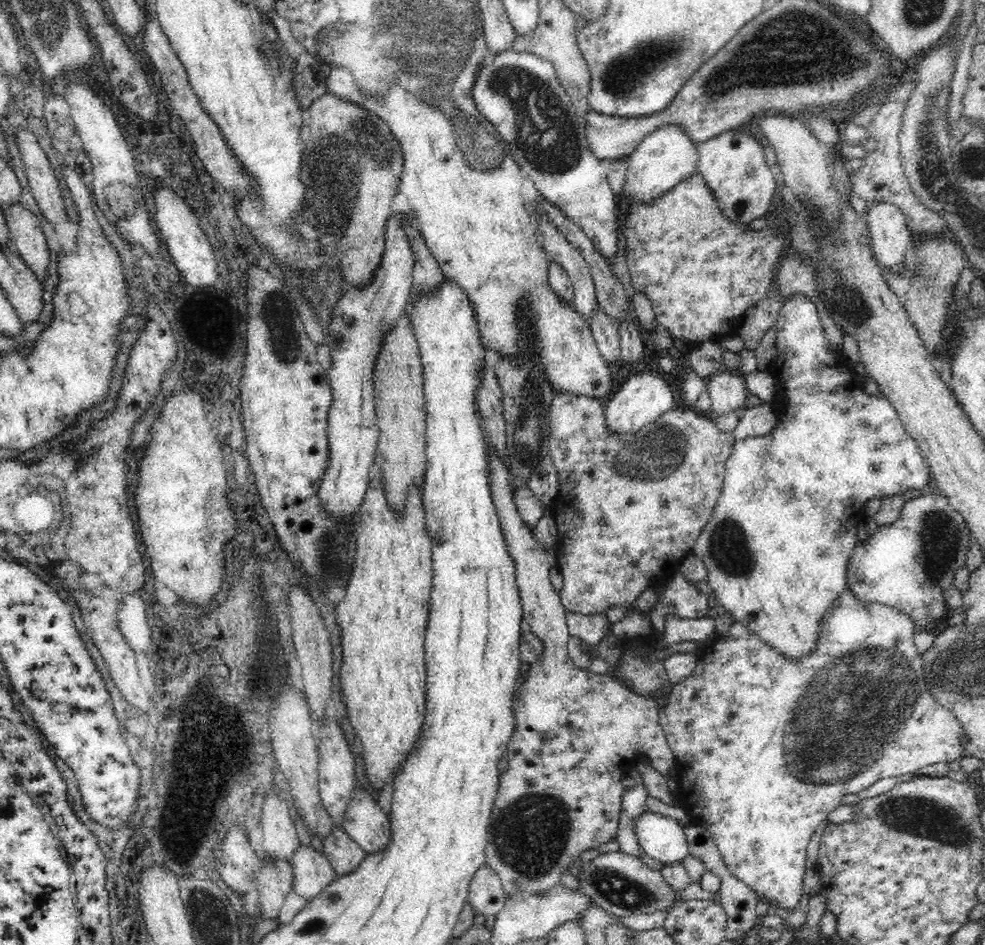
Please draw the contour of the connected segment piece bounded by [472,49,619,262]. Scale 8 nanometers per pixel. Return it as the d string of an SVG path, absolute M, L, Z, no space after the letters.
M514 49L490 54L484 64L480 64L472 97L481 115L504 137L513 160L526 172L526 178L534 183L540 195L573 220L592 241L594 248L610 262L618 250L617 197L608 184L607 172L602 169L601 161L589 149L586 122L570 103L553 64L535 54L516 52Z

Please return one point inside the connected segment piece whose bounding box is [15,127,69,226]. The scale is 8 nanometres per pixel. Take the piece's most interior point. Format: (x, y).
(43, 183)

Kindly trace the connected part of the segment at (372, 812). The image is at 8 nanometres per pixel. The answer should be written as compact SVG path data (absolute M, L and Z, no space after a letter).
M364 788L353 790L342 820L341 828L367 855L383 849L390 842L390 819Z

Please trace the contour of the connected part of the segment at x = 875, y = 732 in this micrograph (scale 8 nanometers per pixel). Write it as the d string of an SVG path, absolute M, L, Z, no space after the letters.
M847 587L826 612L819 627L820 638L816 642L816 648L802 658L788 659L777 652L776 648L765 644L760 636L748 629L748 625L734 621L724 632L703 645L694 672L672 687L665 705L658 710L660 726L676 759L675 778L680 786L674 796L682 801L682 807L690 817L690 824L704 827L714 837L718 851L732 875L750 886L760 900L768 903L770 912L778 906L788 910L799 907L804 898L803 880L807 871L805 866L808 842L816 832L818 824L841 805L842 796L857 794L882 778L918 773L924 766L938 762L949 763L964 757L961 756L965 740L963 726L949 709L930 694L923 671L924 661L915 646L914 636L917 632L914 621L904 612L886 604L865 604L857 600L856 595Z

